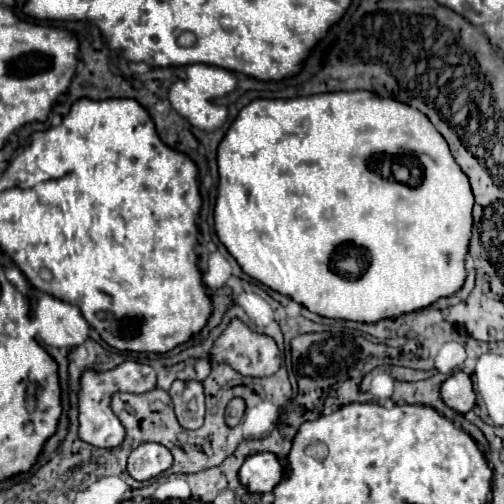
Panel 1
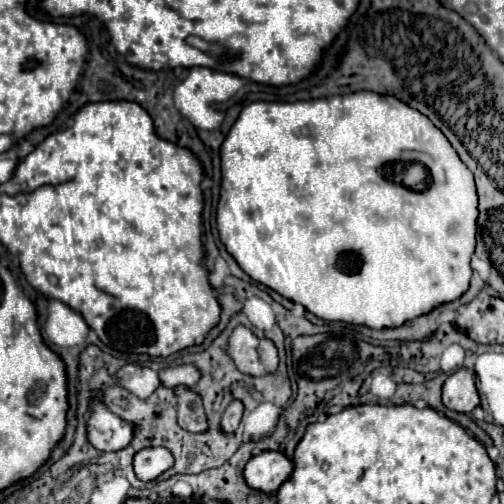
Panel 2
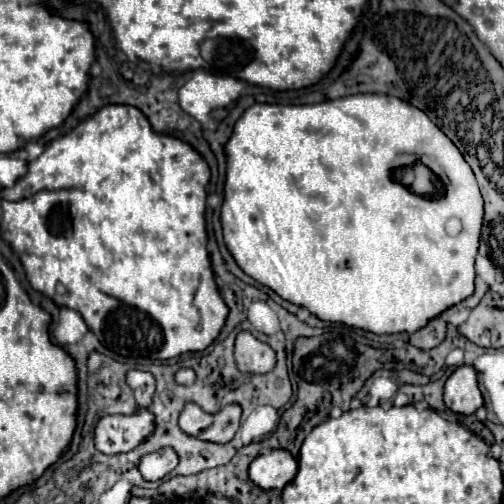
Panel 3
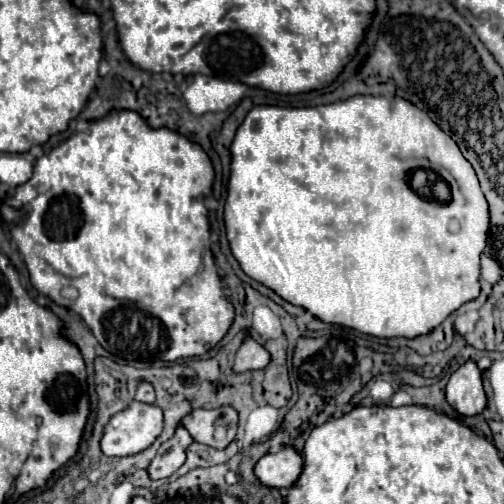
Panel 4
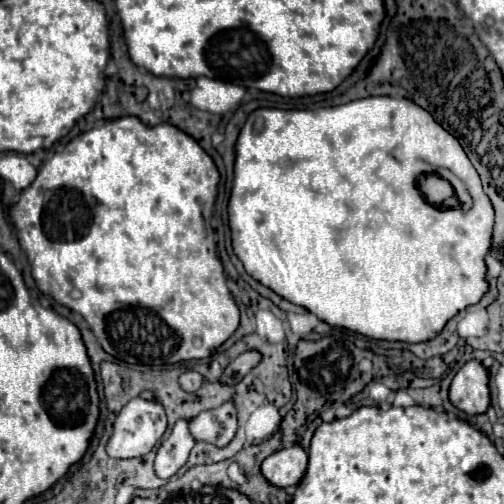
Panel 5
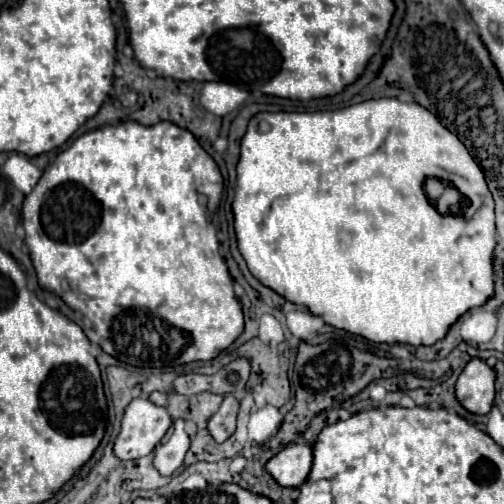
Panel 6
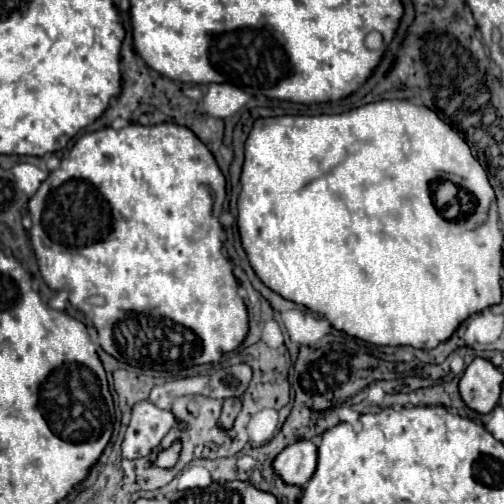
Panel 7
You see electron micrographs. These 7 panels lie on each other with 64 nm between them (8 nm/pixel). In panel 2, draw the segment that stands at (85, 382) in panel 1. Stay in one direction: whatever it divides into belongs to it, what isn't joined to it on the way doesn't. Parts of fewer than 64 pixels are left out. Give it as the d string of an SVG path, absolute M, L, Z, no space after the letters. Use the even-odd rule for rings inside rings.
M126 364L124 368L120 368L118 370L118 380L130 392L138 392L138 390L146 392L132 393L142 400L147 399L152 394L148 393L148 388L156 390L158 384L160 384L160 378L154 370L142 368L142 366L136 366L136 364ZM92 402L88 420L88 440L94 448L102 452L116 452L132 444L136 436L136 424L122 420L120 416L108 412L104 404Z

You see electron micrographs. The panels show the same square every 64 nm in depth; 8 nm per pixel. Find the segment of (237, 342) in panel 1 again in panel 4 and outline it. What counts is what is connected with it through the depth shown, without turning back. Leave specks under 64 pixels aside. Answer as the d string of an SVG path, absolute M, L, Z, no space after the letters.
M246 338L244 344L240 346L234 362L234 372L242 374L246 370L258 370L264 368L270 362L270 354L252 338Z

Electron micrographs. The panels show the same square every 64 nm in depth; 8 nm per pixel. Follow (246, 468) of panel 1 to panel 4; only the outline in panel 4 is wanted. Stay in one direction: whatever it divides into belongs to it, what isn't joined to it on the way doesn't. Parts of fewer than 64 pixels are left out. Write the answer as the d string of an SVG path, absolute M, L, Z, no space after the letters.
M286 446L276 454L262 456L254 472L264 486L290 488L300 478L302 468L304 468L302 454L296 448Z

